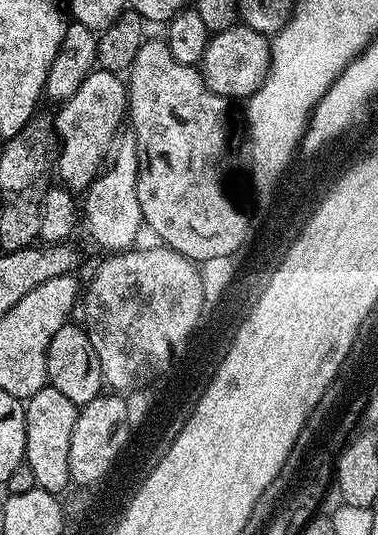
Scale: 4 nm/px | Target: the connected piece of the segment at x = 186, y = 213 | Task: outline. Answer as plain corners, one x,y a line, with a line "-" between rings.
145,39
144,45
134,54
134,62
126,73
126,87
128,90
128,111
130,124
132,120
131,135
136,137
136,149
138,150
138,206
144,215
144,224
157,236
161,245
173,248
178,254
185,256
187,260
201,262
200,260
228,260
232,258
236,245
244,232
244,221
241,220
240,211
233,211
233,203
229,196
229,189
217,181
217,175
222,170
226,157
226,149
229,147
229,101
225,97
214,94
206,86
204,77
193,65
184,65
174,58
167,43
163,39

